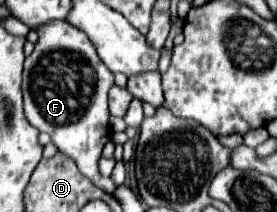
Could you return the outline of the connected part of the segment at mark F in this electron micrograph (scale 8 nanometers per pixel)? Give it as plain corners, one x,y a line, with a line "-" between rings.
49,22
37,28
39,42
31,56
25,58
23,70
23,110
25,118
39,132
47,132
51,142
75,160
85,178
105,192
117,186
111,178
103,178
97,170
101,150
111,140
107,92
115,84
113,74
101,62
89,36
67,22

